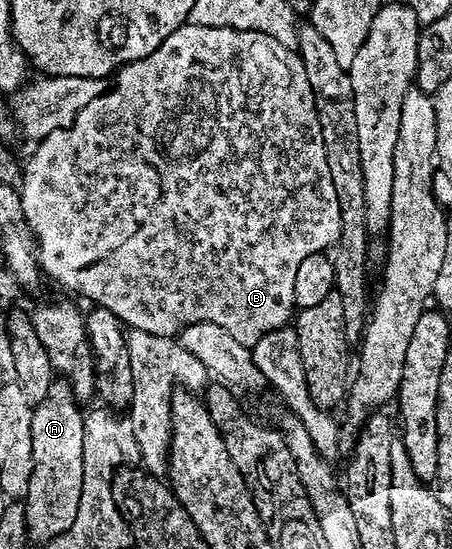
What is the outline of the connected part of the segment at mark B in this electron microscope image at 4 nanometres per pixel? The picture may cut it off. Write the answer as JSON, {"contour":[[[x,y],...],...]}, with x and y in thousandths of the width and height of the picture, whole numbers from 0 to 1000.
{"contour":[[[409,44],[396,47],[332,102],[323,102],[303,113],[288,113],[254,129],[252,144],[257,151],[246,151],[243,160],[232,162],[226,175],[199,182],[181,204],[159,220],[159,228],[131,237],[111,240],[111,248],[86,253],[77,260],[80,275],[55,293],[49,302],[49,322],[40,332],[40,348],[44,352],[49,386],[55,388],[58,410],[77,435],[80,468],[86,475],[91,494],[106,499],[133,521],[144,521],[150,528],[162,528],[168,536],[179,536],[186,543],[197,543],[197,552],[235,561],[261,576],[277,596],[314,599],[316,605],[341,607],[352,614],[372,610],[396,610],[400,601],[412,599],[420,590],[440,587],[462,587],[482,590],[482,597],[500,597],[518,619],[527,619],[538,630],[555,632],[588,605],[617,601],[619,596],[639,592],[642,581],[650,572],[655,548],[650,546],[650,501],[659,495],[659,481],[677,474],[677,466],[723,457],[741,450],[743,441],[752,435],[752,395],[748,393],[748,364],[739,357],[739,335],[730,330],[730,304],[721,301],[721,270],[712,262],[712,240],[704,226],[704,204],[695,189],[695,168],[686,160],[686,146],[677,146],[677,124],[668,117],[662,98],[653,89],[637,89],[606,73],[604,66],[593,66],[582,58],[566,56],[527,56],[504,49],[438,49]]]}

